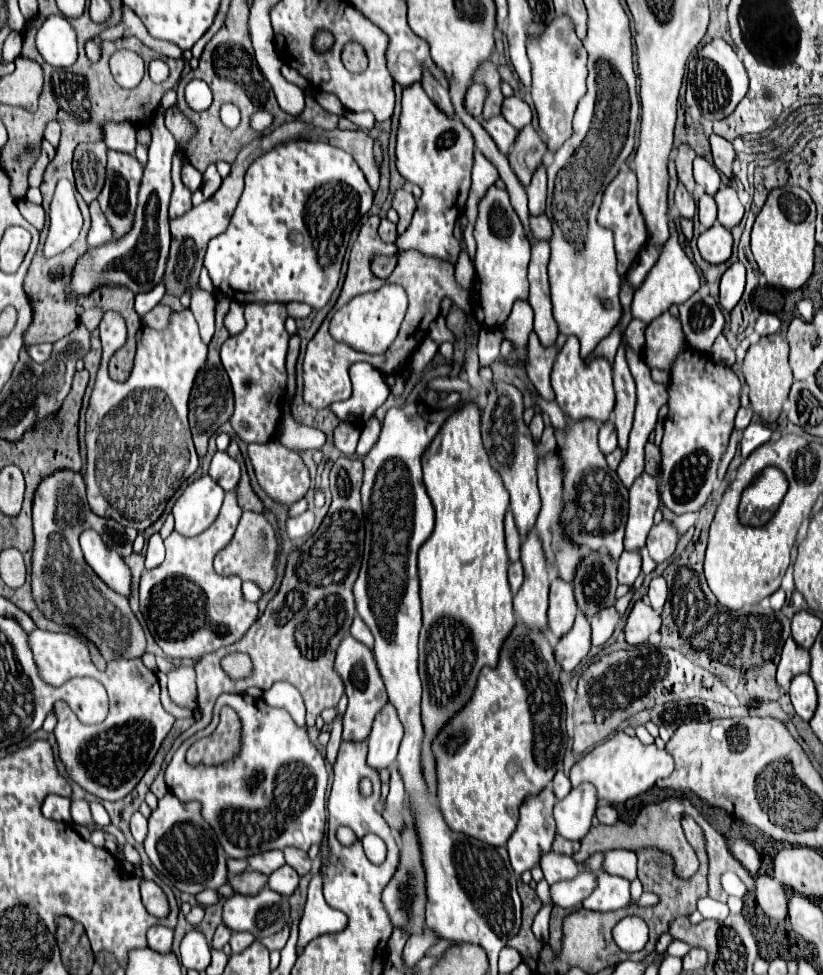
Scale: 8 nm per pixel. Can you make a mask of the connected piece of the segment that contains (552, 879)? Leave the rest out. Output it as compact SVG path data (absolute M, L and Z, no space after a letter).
M553 850L543 854L541 870L549 884L555 884L555 882L567 880L567 878L575 878L579 874L579 866L573 862L571 856L559 856Z

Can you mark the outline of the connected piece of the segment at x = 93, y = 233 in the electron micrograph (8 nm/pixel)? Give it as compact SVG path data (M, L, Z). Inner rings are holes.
M93 200L89 208L91 208L91 228L87 234L87 244L89 248L97 248L99 244L109 242L113 238L113 232L111 232L111 224L107 224L107 218L99 208L99 202Z

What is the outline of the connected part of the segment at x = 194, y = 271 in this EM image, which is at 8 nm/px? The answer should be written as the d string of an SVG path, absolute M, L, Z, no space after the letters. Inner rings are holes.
M261 138L251 142L251 146L245 146L235 162L231 164L231 172L229 176L223 180L219 192L215 196L211 196L209 200L205 200L203 204L199 204L199 208L189 210L187 214L183 214L181 218L171 220L171 252L167 258L167 270L163 276L165 282L165 292L171 296L181 296L183 292L191 292L191 284L195 284L195 276L199 276L201 268L203 268L203 254L207 248L207 242L217 236L219 232L225 232L231 220L231 214L241 198L243 192L243 176L247 172L247 168L251 166L251 162L255 158L259 158L263 154L263 146L261 146Z

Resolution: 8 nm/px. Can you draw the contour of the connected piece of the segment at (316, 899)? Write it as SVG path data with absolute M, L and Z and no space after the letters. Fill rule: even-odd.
M319 870L313 874L313 878L309 882L309 896L307 896L303 918L299 924L297 952L301 952L303 946L307 942L311 942L313 938L317 938L319 934L341 932L347 924L347 916L343 912L327 906L323 894L321 894L321 886L323 886L323 874Z

